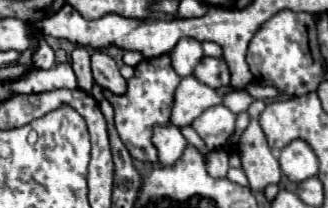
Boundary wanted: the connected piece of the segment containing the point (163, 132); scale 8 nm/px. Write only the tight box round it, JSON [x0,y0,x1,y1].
[153,124,189,166]

